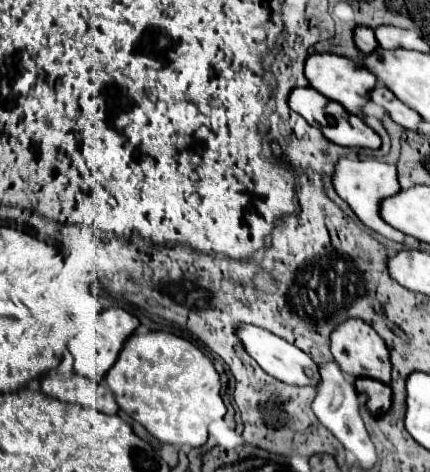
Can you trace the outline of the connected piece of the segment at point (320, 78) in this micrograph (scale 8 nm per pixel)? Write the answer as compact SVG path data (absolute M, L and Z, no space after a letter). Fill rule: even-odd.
M316 53L306 59L306 79L310 87L318 89L322 95L332 97L334 101L342 103L346 111L362 117L362 107L370 101L370 91L376 87L376 77L364 65L352 61L350 57L334 55L334 53Z

